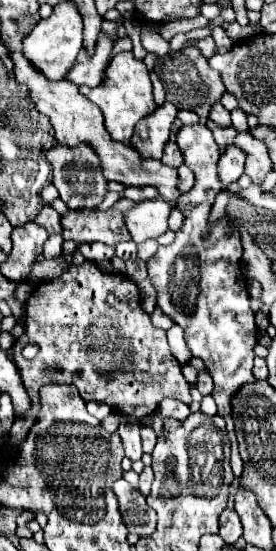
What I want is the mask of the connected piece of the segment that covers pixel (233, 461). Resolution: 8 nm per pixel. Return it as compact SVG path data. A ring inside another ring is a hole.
M234 431L229 432L228 438L231 443L231 457L230 457L230 464L232 467L232 471L235 477L240 477L243 472L244 463L240 457L239 449L238 449L238 441Z

